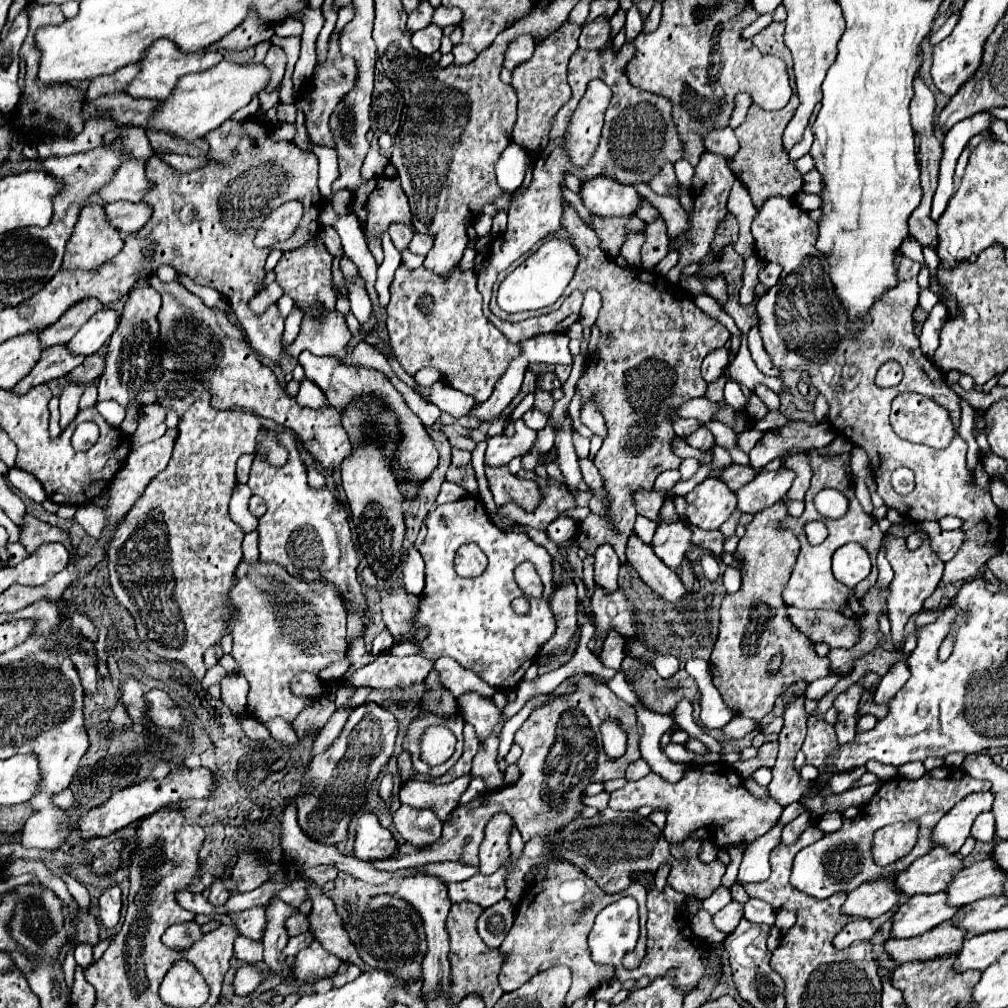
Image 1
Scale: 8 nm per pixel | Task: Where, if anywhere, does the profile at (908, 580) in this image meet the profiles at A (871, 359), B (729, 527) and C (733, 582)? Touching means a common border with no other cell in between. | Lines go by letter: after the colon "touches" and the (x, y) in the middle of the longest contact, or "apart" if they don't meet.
A: touches (942, 571)
B: apart
C: apart

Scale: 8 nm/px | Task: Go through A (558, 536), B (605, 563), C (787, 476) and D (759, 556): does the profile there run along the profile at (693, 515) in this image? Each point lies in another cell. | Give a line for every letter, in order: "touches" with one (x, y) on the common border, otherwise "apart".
A: apart
B: apart
C: touches (736, 500)
D: apart

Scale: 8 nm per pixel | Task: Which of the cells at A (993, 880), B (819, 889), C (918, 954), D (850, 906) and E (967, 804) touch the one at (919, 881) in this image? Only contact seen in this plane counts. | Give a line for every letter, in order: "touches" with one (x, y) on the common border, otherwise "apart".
A: touches (951, 878)
B: touches (913, 861)
C: apart
D: touches (895, 887)
E: touches (946, 849)

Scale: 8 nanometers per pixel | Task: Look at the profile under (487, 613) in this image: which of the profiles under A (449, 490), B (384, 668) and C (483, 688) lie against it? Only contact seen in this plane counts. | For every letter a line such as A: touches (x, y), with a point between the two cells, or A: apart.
A: touches (452, 501)
B: touches (427, 658)
C: touches (467, 669)

